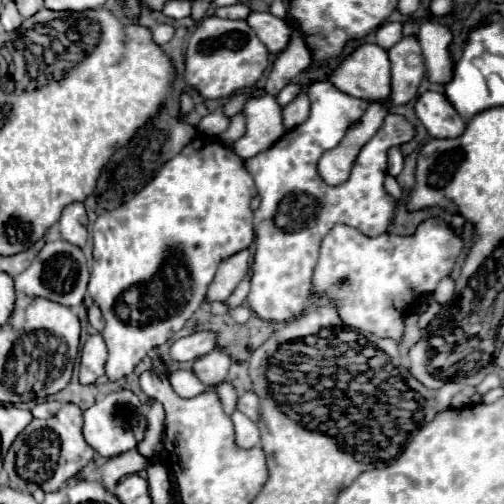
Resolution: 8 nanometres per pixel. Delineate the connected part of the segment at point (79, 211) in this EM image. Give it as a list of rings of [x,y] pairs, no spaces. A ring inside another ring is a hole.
[[[71,203],[59,219],[59,231],[65,241],[83,247],[87,241],[87,211],[85,203]]]

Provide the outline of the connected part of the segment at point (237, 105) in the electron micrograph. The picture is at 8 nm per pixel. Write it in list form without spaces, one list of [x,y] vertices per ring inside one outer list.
[[[255,91],[253,95],[233,95],[233,97],[229,97],[229,101],[225,103],[225,107],[223,107],[223,113],[225,113],[227,117],[233,117],[233,115],[241,113],[241,109],[243,109],[243,103],[245,103],[249,97],[259,97],[259,95],[263,95],[263,91]]]

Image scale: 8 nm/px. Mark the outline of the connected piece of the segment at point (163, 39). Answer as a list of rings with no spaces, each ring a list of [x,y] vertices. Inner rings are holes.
[[[159,25],[157,29],[153,29],[153,41],[157,45],[165,45],[171,37],[173,37],[173,27],[171,25]]]

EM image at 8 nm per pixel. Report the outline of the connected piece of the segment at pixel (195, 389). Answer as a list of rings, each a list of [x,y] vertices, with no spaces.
[[[173,371],[173,373],[169,373],[169,383],[171,383],[173,391],[179,397],[197,397],[197,395],[209,391],[205,387],[205,383],[201,383],[199,377],[195,373],[189,373],[189,371]]]

